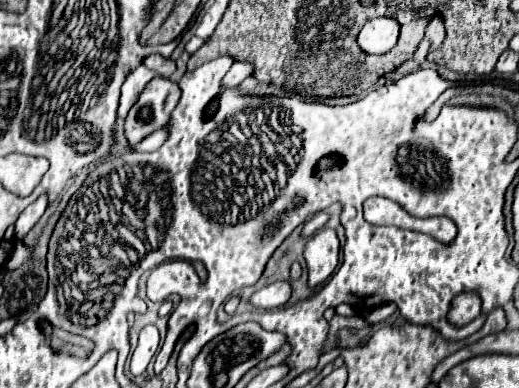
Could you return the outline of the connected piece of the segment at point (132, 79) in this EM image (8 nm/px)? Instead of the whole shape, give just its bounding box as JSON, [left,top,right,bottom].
[115,64,155,132]

